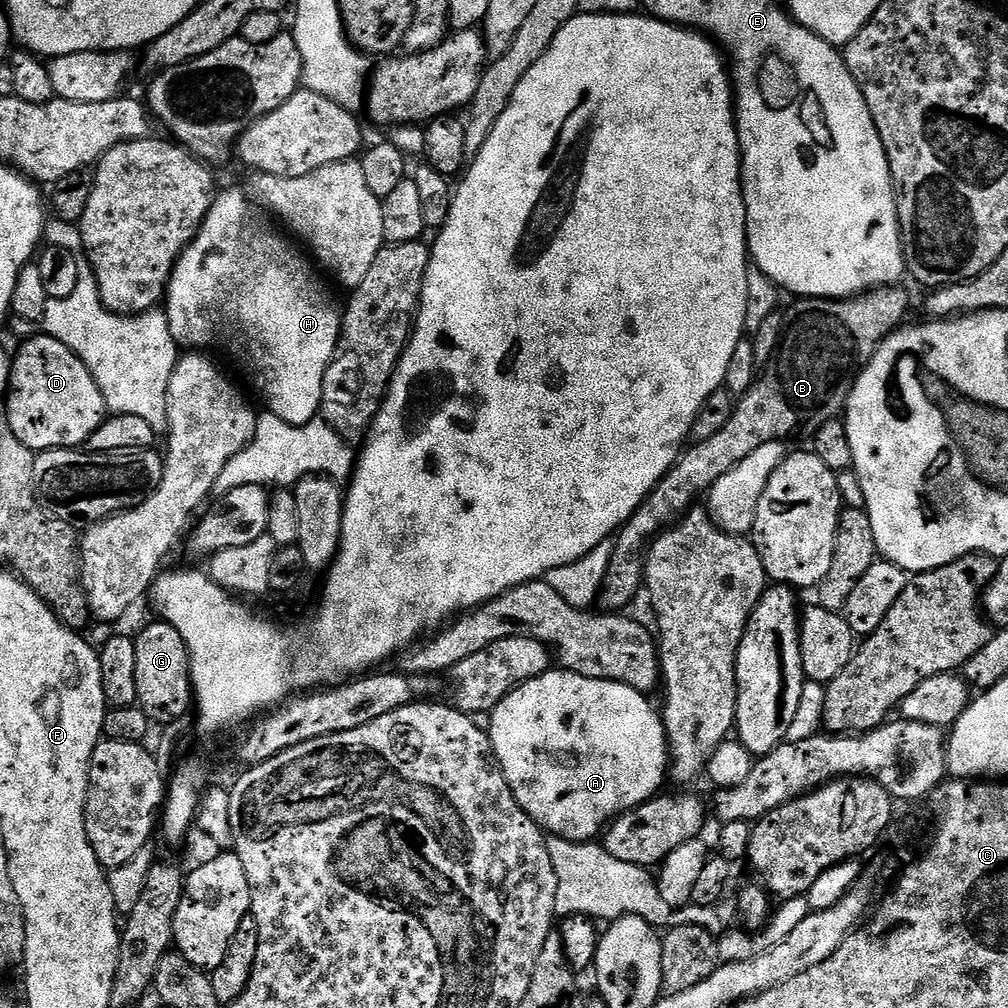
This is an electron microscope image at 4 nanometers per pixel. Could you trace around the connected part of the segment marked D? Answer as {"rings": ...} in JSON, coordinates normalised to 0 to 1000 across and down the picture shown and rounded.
{"rings":[[[37,331],[12,353],[12,370],[6,394],[8,421],[33,449],[52,444],[78,445],[105,415],[103,396],[89,367],[58,335]]]}

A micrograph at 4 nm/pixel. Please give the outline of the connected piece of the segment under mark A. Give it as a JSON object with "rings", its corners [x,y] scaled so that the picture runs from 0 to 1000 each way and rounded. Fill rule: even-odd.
{"rings":[[[545,665],[534,673],[515,679],[502,692],[494,696],[494,700],[486,708],[488,719],[483,719],[482,725],[488,734],[488,749],[492,752],[514,800],[534,820],[548,829],[556,829],[559,833],[568,833],[570,837],[587,835],[596,828],[597,822],[604,815],[616,810],[618,806],[624,806],[634,798],[640,798],[648,790],[656,785],[661,778],[661,765],[665,760],[663,748],[663,733],[659,727],[659,716],[654,705],[647,703],[647,698],[640,688],[629,685],[620,679],[614,679],[608,675],[590,675],[589,673],[577,673],[577,669],[561,667],[559,665]]]}

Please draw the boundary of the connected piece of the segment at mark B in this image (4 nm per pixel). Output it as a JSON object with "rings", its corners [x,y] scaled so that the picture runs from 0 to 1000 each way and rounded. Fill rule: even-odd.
{"rings":[[[893,284],[864,286],[852,294],[832,298],[803,294],[785,300],[782,311],[776,313],[774,338],[768,351],[757,362],[746,384],[729,398],[720,423],[716,423],[708,435],[689,438],[688,444],[680,443],[635,505],[610,529],[603,568],[593,592],[598,606],[614,608],[622,604],[619,602],[634,587],[636,590],[639,579],[636,549],[648,534],[672,519],[713,472],[760,438],[782,438],[785,433],[801,425],[809,427],[820,417],[832,414],[853,366],[868,351],[874,337],[898,320],[897,313],[901,310],[901,294]]]}

